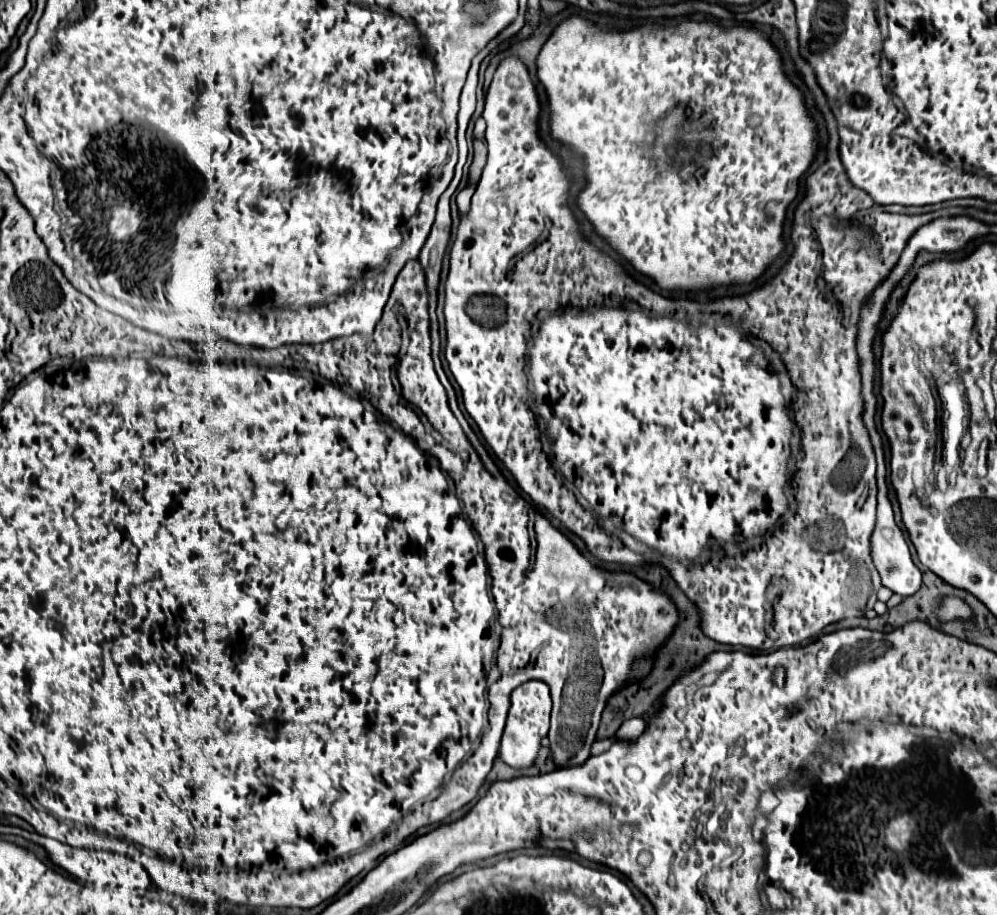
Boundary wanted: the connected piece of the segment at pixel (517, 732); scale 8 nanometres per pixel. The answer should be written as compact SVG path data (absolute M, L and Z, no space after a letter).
M533 680L517 686L511 692L511 708L501 740L501 750L499 750L499 756L505 764L513 768L527 768L535 762L541 746L541 738L547 736L549 732L549 714L551 714L551 696L547 684Z

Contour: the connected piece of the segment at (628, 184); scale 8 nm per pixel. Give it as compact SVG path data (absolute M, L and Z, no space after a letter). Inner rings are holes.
M573 14L559 22L549 36L549 40L543 44L537 60L537 78L545 86L547 100L549 100L549 134L553 140L557 140L561 146L569 148L573 154L579 154L585 162L585 190L577 196L577 208L585 214L585 218L591 222L593 230L619 254L623 256L639 274L651 278L661 290L709 290L717 286L741 286L751 284L759 276L765 274L767 266L773 264L781 252L785 250L783 240L783 222L787 216L787 208L793 202L797 190L799 190L799 178L807 172L811 162L817 156L819 150L819 134L817 124L811 118L803 92L791 82L791 78L783 70L783 58L775 44L769 40L769 36L757 28L747 26L733 26L723 28L719 24L713 24L711 20L695 22L695 20L683 20L675 26L665 24L643 24L633 30L615 30L615 28L601 28L593 20ZM684 104L684 121L692 114L700 120L699 129L711 126L717 134L715 142L703 151L703 160L707 165L707 174L699 180L681 182L676 168L683 165L677 157L668 155L668 145L673 144L673 137L666 141L663 139L664 122L671 109Z

